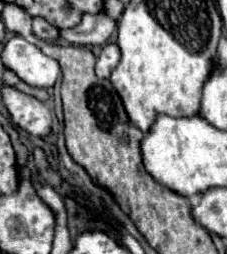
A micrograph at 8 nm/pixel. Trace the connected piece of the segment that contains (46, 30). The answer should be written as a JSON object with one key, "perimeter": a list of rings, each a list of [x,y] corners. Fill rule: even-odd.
{"perimeter":[[[35,17],[35,19],[33,19],[33,33],[35,33],[41,41],[55,41],[55,39],[59,39],[59,29],[53,27],[51,23],[47,23],[47,21],[41,19],[41,17]]]}

